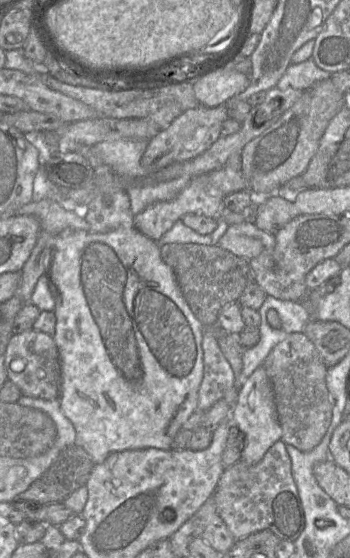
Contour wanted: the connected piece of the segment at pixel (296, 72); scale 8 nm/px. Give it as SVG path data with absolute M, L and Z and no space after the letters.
M312 58L301 63L291 63L276 87L280 90L287 88L305 90L318 81L331 78L332 73L319 68Z

